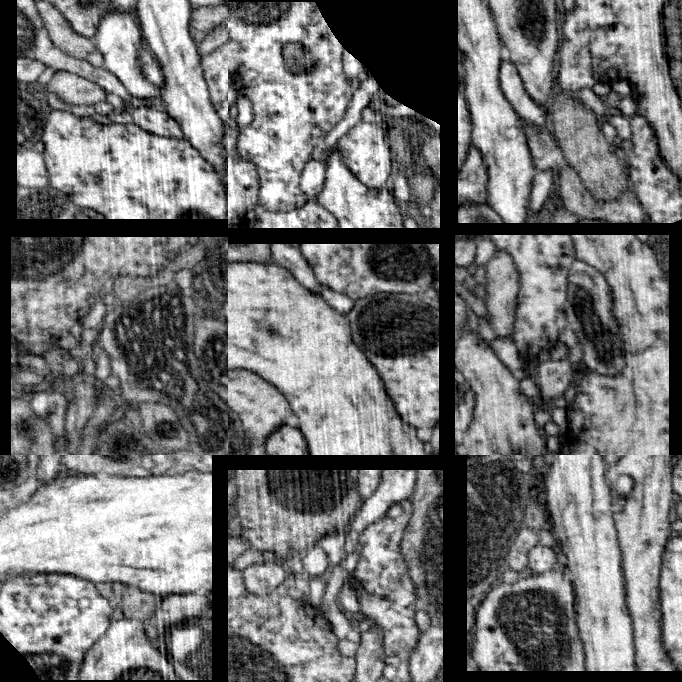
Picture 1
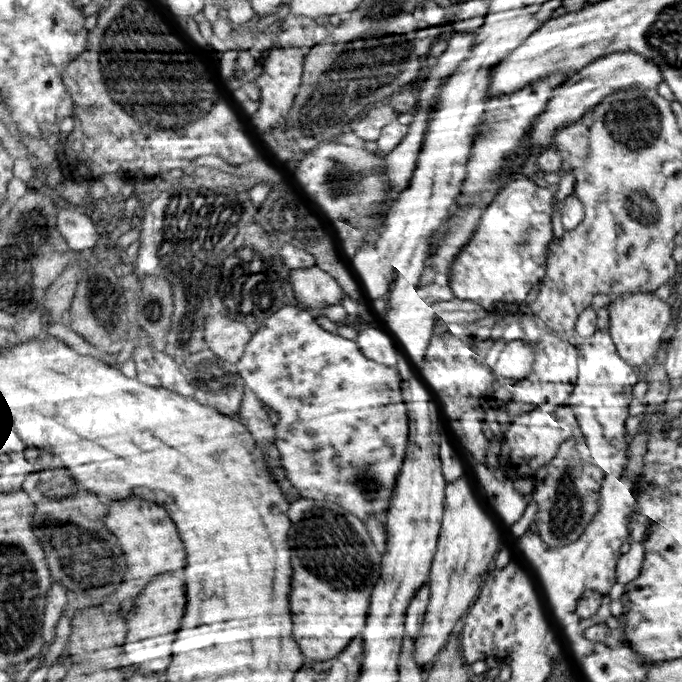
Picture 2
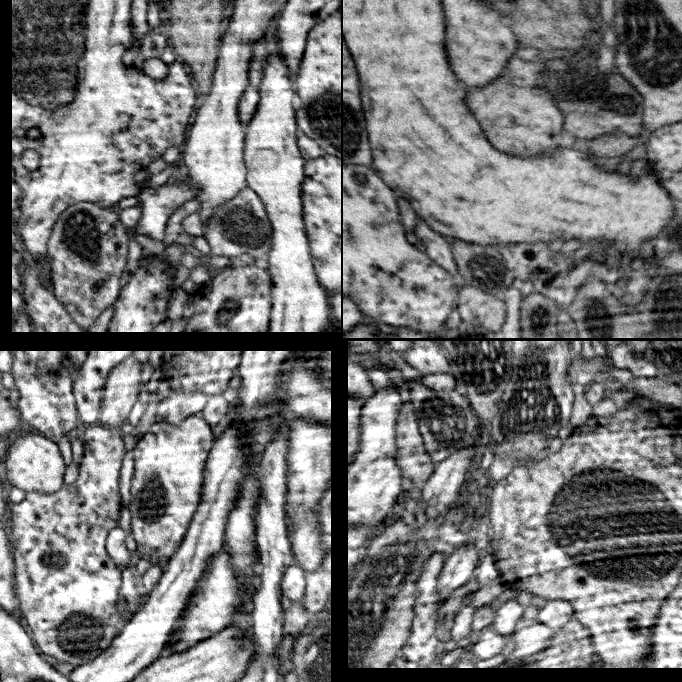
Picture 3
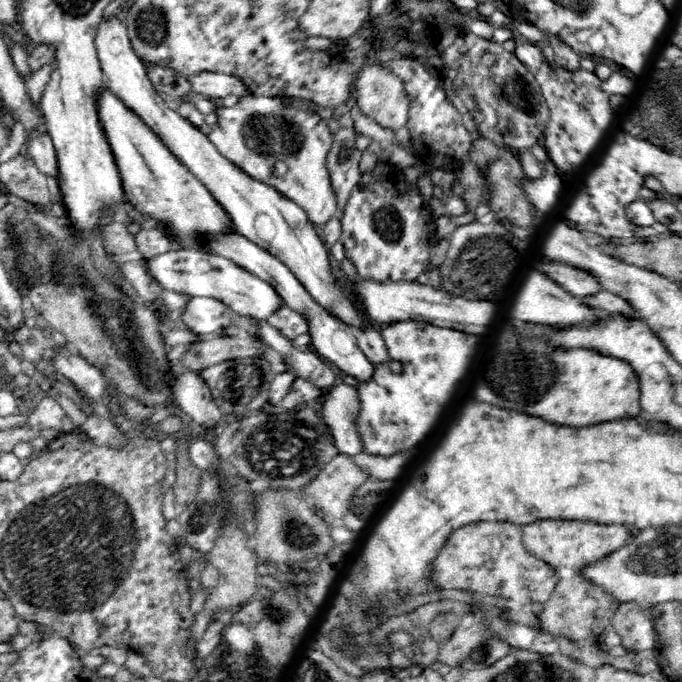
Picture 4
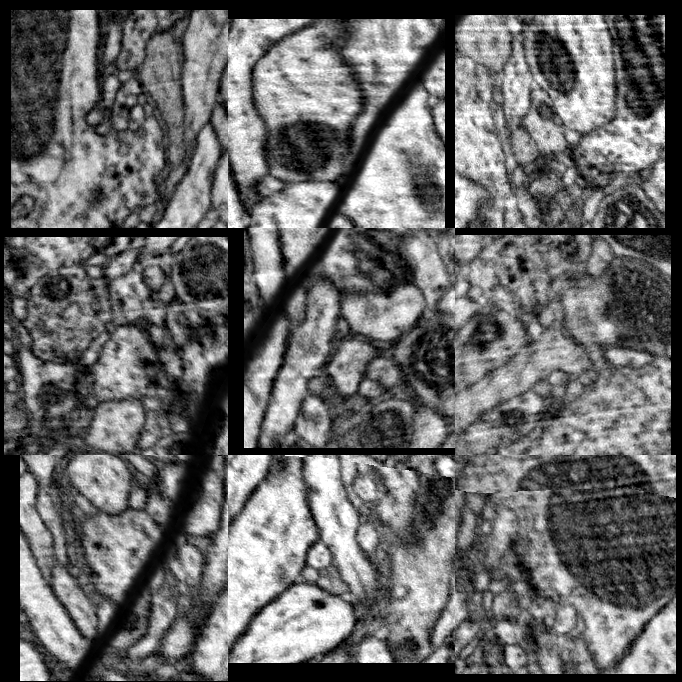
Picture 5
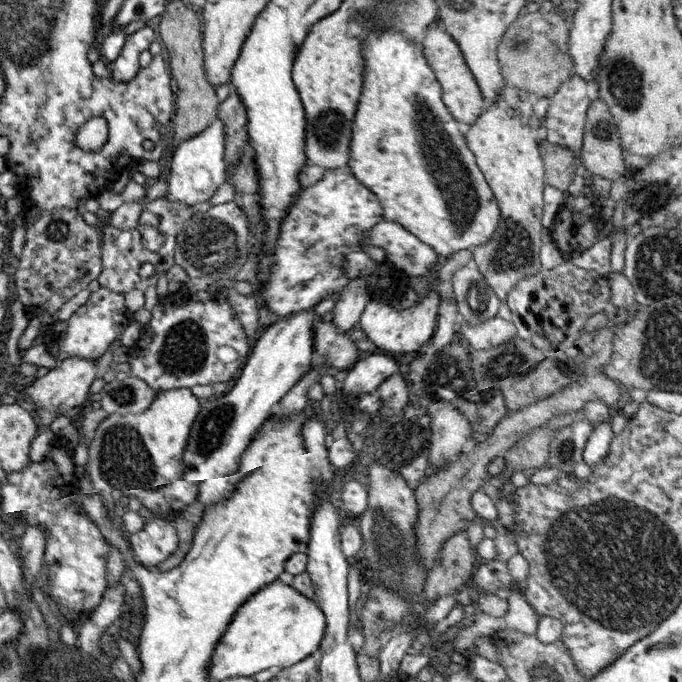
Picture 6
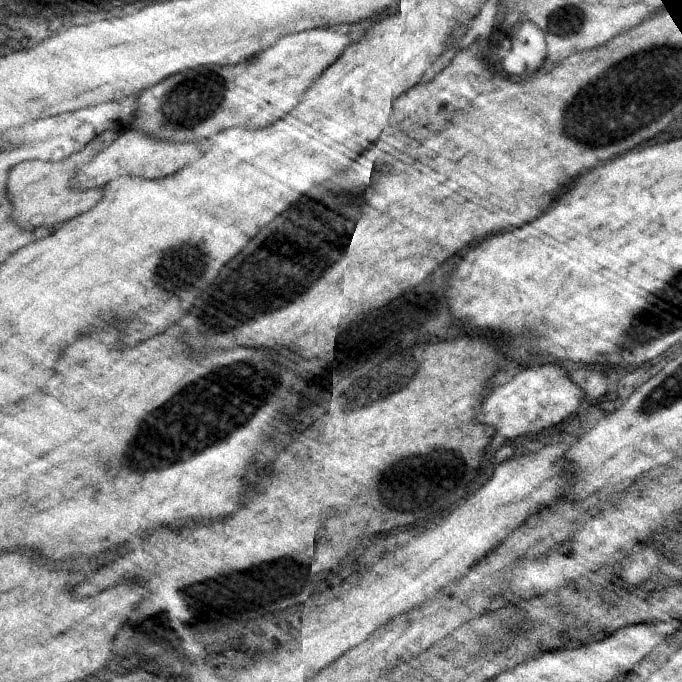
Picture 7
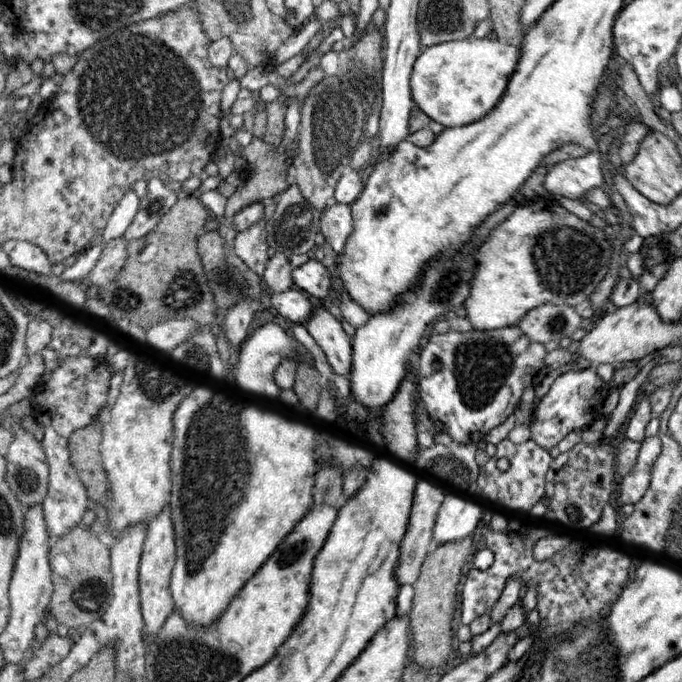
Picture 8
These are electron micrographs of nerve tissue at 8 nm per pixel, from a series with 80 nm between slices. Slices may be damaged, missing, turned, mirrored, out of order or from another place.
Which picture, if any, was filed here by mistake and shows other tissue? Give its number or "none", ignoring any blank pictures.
7

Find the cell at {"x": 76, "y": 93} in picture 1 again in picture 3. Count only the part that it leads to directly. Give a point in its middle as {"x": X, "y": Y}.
{"x": 426, "y": 356}

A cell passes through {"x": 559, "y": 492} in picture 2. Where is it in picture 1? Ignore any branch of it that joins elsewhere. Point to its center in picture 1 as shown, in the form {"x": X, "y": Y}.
{"x": 588, "y": 312}

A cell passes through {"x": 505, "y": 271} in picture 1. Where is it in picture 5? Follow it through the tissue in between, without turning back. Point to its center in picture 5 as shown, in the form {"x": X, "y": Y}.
{"x": 114, "y": 432}

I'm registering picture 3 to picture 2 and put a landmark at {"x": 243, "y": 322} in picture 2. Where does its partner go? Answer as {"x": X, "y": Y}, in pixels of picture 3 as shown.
{"x": 467, "y": 322}

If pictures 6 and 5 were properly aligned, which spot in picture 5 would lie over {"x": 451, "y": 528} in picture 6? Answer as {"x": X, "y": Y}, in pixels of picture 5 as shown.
{"x": 456, "y": 515}

